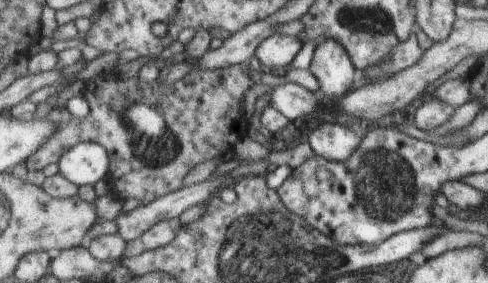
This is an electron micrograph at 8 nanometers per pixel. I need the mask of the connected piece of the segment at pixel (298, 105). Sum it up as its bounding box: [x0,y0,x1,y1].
[270,83,321,122]

